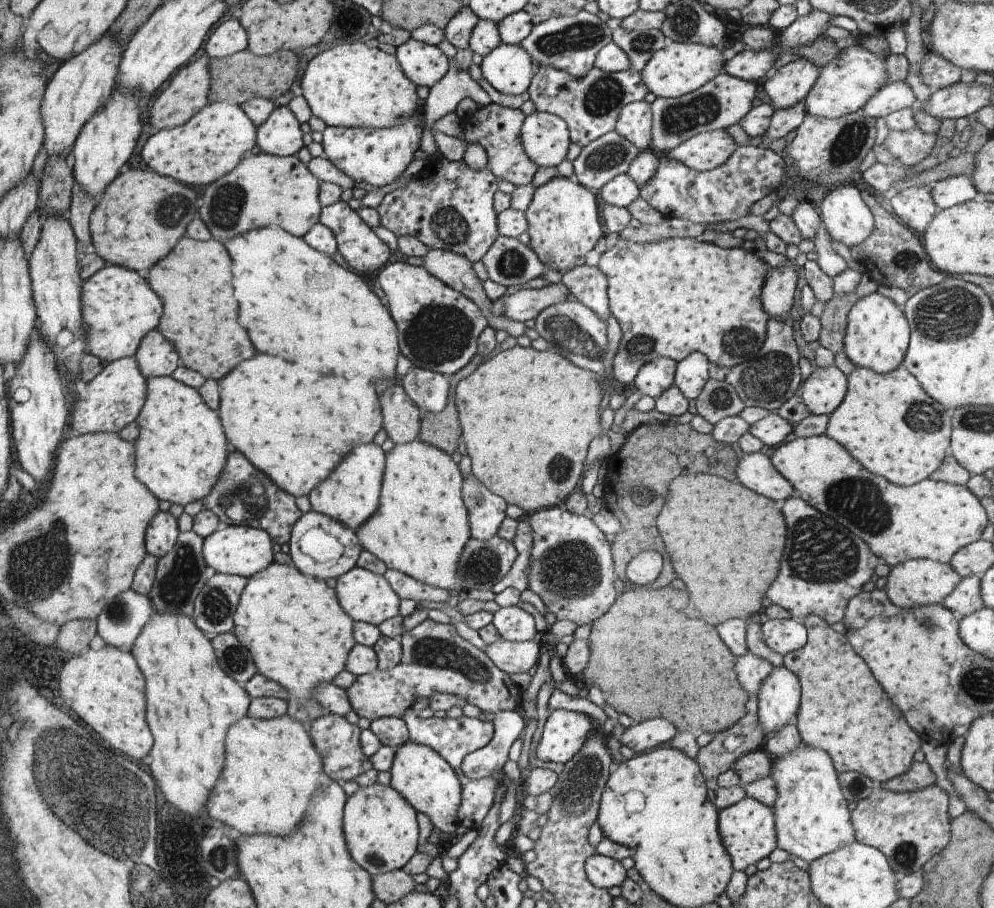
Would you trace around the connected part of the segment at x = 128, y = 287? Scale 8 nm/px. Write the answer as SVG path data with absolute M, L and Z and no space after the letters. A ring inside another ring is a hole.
M107 264L83 286L83 323L87 324L87 351L102 360L134 357L148 332L158 328L163 318L163 301L152 290L144 274Z

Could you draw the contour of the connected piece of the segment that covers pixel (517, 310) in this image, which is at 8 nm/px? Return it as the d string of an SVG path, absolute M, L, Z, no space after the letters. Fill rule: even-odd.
M564 283L536 284L501 299L506 306L506 317L526 322L536 318L545 308L567 300L569 292Z

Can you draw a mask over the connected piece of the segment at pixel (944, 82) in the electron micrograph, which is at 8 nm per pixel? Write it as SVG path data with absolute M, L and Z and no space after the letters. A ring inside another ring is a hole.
M930 48L925 49L923 62L920 67L922 80L933 91L952 86L960 81L960 67L946 60L942 55L937 56Z

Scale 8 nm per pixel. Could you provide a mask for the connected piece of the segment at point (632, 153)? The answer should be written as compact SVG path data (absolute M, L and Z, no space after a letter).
M614 130L581 148L580 154L573 160L574 172L572 176L584 188L591 191L600 190L615 176L627 173L630 163L637 157L638 153L640 150L637 146L634 146Z

